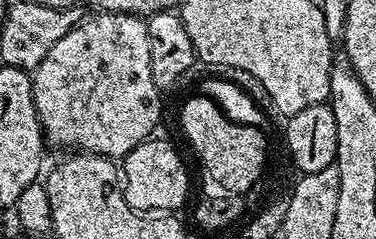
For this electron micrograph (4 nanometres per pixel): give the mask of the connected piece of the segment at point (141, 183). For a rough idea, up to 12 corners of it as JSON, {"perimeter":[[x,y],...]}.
{"perimeter":[[160,136],[123,159],[132,210],[165,212],[189,198],[180,152]]}

